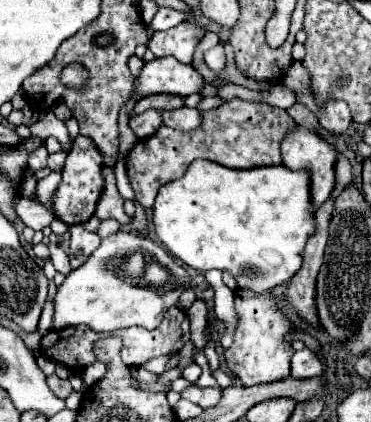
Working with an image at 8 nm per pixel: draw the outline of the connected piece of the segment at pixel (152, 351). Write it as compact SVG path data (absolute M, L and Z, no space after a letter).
M172 307L166 313L166 319L154 329L128 327L116 333L122 339L120 357L128 367L138 367L152 357L172 355L182 349L184 339L190 339L190 323L182 309Z

